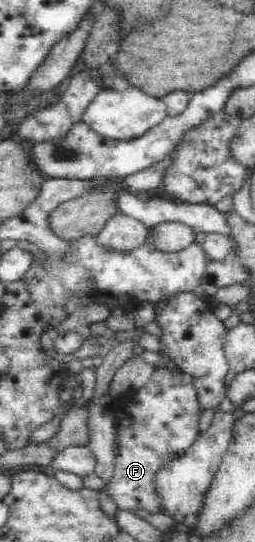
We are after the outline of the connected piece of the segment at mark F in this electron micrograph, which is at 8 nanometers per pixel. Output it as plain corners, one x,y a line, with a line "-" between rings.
158,366
144,387
110,400
113,417
115,469
112,483
106,486
118,508
162,512
162,500
156,488
158,471
180,451
196,441
200,431
200,400
193,377
182,370

